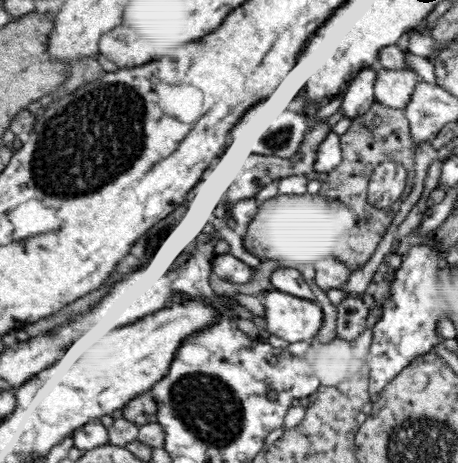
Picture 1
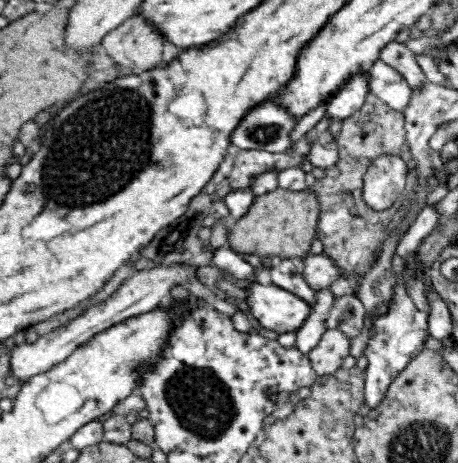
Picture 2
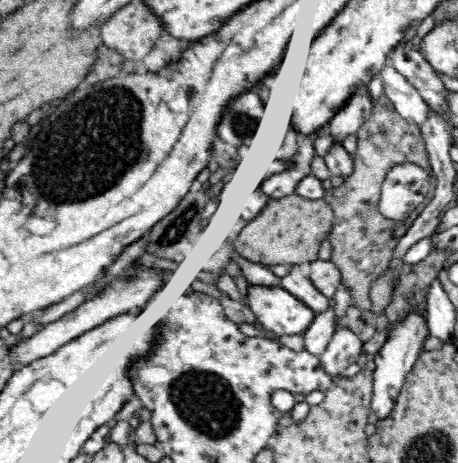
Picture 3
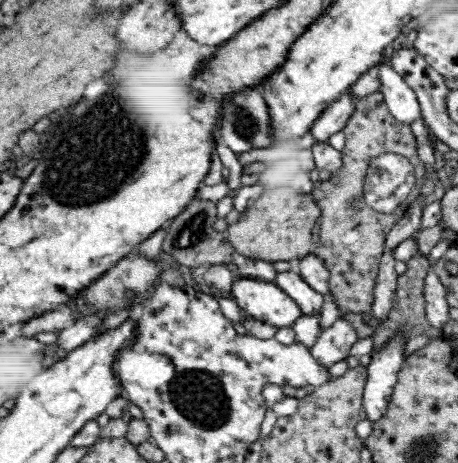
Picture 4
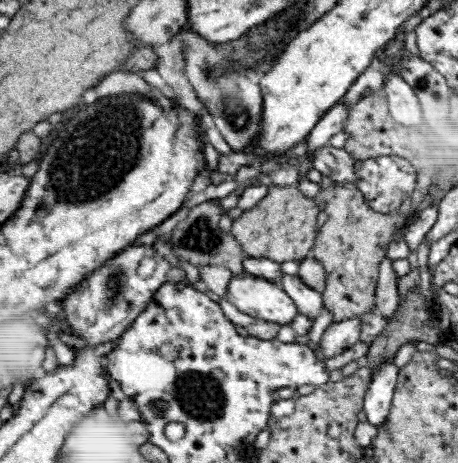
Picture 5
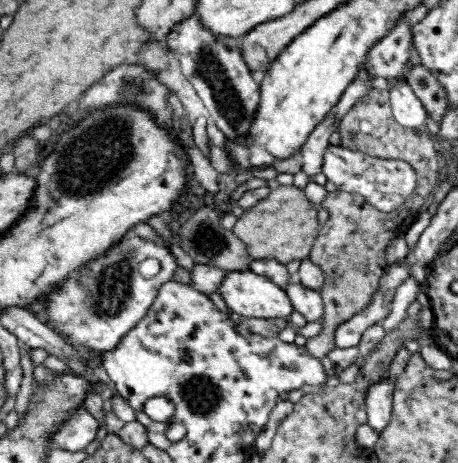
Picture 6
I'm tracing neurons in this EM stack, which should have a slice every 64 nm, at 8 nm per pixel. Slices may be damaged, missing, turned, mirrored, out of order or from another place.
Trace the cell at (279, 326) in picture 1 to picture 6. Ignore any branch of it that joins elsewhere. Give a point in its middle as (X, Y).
(248, 293)

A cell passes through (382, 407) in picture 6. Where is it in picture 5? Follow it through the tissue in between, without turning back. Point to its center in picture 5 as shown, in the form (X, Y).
(379, 400)

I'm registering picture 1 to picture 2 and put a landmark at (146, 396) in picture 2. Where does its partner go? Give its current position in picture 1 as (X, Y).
(151, 400)

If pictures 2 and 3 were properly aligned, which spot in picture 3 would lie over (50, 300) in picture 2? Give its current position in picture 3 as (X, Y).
(42, 296)

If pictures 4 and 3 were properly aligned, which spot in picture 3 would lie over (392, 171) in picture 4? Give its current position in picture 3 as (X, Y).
(410, 181)

